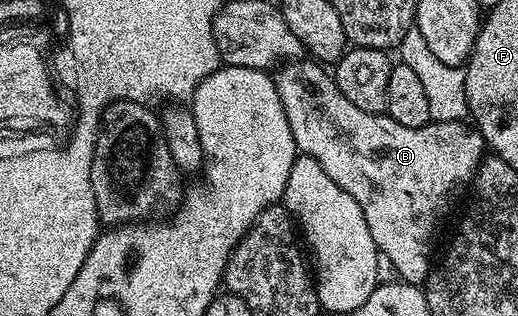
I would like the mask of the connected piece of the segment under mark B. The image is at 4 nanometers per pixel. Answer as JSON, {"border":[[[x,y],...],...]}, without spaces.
{"border":[[[313,59],[288,61],[279,69],[282,70],[276,73],[276,84],[280,103],[284,103],[284,115],[288,115],[288,127],[292,127],[299,154],[316,159],[324,172],[360,203],[379,253],[392,259],[392,267],[405,284],[421,286],[430,276],[430,240],[438,229],[438,220],[449,207],[450,196],[473,182],[474,172],[483,159],[481,133],[466,121],[431,121],[424,127],[404,127],[404,123],[396,123],[385,113],[360,111],[356,103],[344,99],[333,76]]]}

